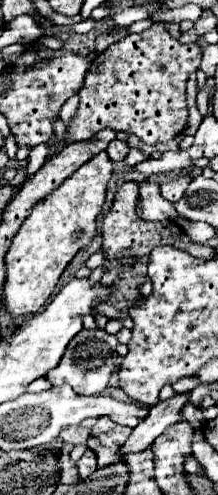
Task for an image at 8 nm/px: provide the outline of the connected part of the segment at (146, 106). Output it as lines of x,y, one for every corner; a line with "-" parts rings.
154,22
142,34
128,34
124,40
110,44
90,64
78,92
78,114
70,122
64,140
50,154
56,154
70,142
86,140
104,128
134,134
150,146
172,140
186,126
186,80
200,66
200,58
198,44
180,44
170,36
163,22

